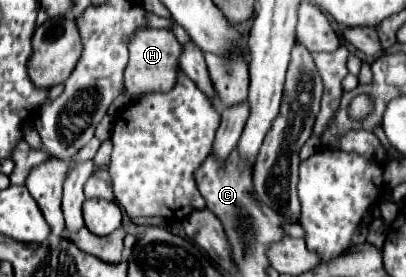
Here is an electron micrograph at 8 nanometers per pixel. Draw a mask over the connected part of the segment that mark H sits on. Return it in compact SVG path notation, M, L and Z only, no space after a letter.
M149 26L141 28L129 42L129 64L125 70L123 92L129 96L137 96L145 92L169 92L177 82L181 52L183 48L171 30L157 30Z

